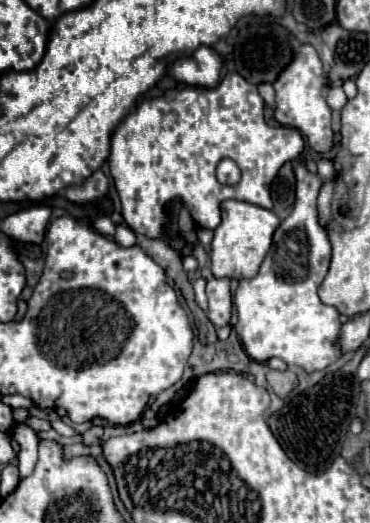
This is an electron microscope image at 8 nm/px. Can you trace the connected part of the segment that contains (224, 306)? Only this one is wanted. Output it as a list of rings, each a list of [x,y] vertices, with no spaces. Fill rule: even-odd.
[[[211,278],[207,282],[207,298],[209,298],[209,320],[219,328],[229,324],[233,302],[231,302],[231,282],[229,278]]]

